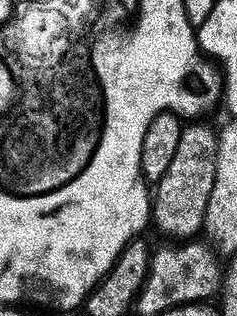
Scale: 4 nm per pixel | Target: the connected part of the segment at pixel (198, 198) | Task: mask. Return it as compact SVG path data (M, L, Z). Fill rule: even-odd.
M203 123L188 124L179 141L174 163L167 169L163 181L156 184L151 219L154 228L171 238L168 240L190 242L204 232L207 206L215 187L215 174L218 173L218 141L216 130L203 126Z

